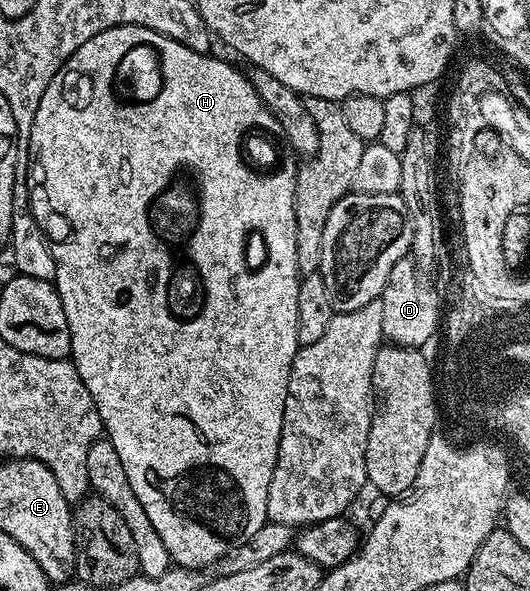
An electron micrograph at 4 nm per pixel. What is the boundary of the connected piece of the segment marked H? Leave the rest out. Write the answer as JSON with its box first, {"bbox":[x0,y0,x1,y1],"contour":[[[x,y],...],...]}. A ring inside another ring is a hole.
{"bbox":[25,24,301,570],"contour":[[[132,24],[110,28],[93,38],[89,38],[89,42],[85,42],[85,46],[81,46],[81,50],[77,50],[72,54],[61,66],[61,70],[57,70],[53,82],[49,82],[49,86],[45,86],[45,94],[41,94],[41,106],[37,106],[37,118],[33,118],[29,151],[31,151],[31,173],[28,174],[27,180],[25,180],[25,186],[29,190],[33,218],[37,218],[37,222],[44,234],[47,235],[47,240],[51,243],[51,249],[53,250],[53,258],[55,259],[55,279],[53,283],[59,291],[61,306],[65,306],[65,318],[69,322],[69,334],[71,335],[71,355],[69,359],[79,372],[81,382],[85,382],[85,390],[89,390],[89,398],[93,398],[93,402],[97,406],[97,414],[103,423],[103,432],[106,439],[113,442],[117,455],[121,457],[121,466],[127,468],[125,474],[129,477],[129,486],[133,486],[133,494],[137,494],[141,506],[145,506],[145,514],[149,514],[149,522],[153,522],[157,534],[161,534],[161,542],[165,542],[165,550],[169,550],[172,561],[180,568],[207,570],[210,564],[211,567],[218,565],[219,561],[225,559],[234,548],[241,546],[249,538],[253,538],[253,534],[257,534],[257,530],[261,530],[261,526],[268,523],[269,482],[273,478],[273,466],[277,462],[277,450],[281,442],[281,422],[285,414],[287,379],[291,373],[293,358],[299,353],[301,347],[297,338],[297,290],[299,289],[301,273],[297,262],[295,176],[299,173],[299,164],[295,151],[291,148],[291,143],[285,138],[285,130],[281,130],[281,122],[277,122],[277,118],[273,118],[271,111],[261,102],[257,90],[251,85],[251,77],[246,71],[238,72],[229,61],[218,60],[215,54],[189,50],[189,46],[181,46],[181,42],[177,42],[173,38],[165,38],[153,30],[133,26]],[[178,168],[188,168],[189,171],[195,172],[195,180],[199,183],[199,225],[196,226],[195,233],[191,236],[191,260],[195,263],[200,278],[203,279],[203,288],[171,288],[171,252],[159,241],[158,234],[160,235],[160,233],[153,227],[153,221],[148,216],[151,204],[159,196],[164,195],[165,189],[175,180],[173,178]],[[254,228],[259,228],[264,242],[267,243],[267,261],[256,272],[250,272],[247,269],[247,260],[243,257],[243,243],[246,242],[247,235]]]}

